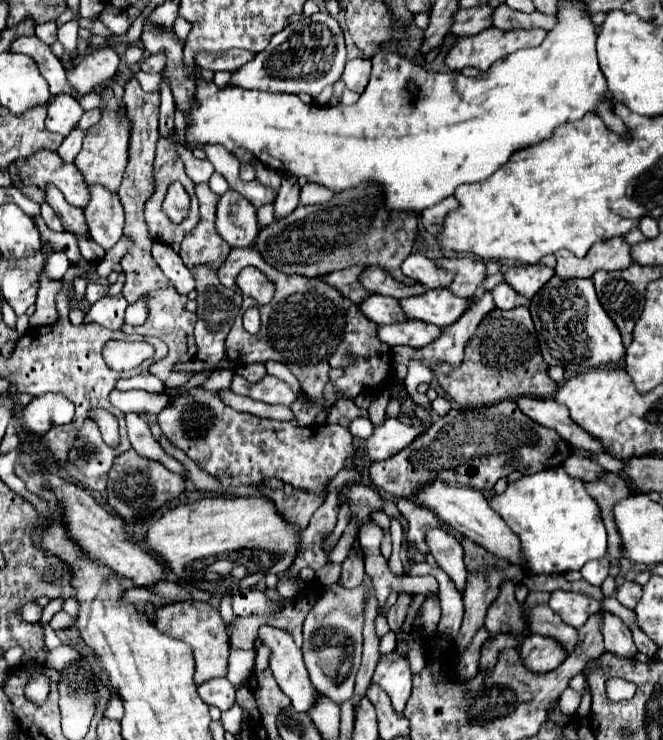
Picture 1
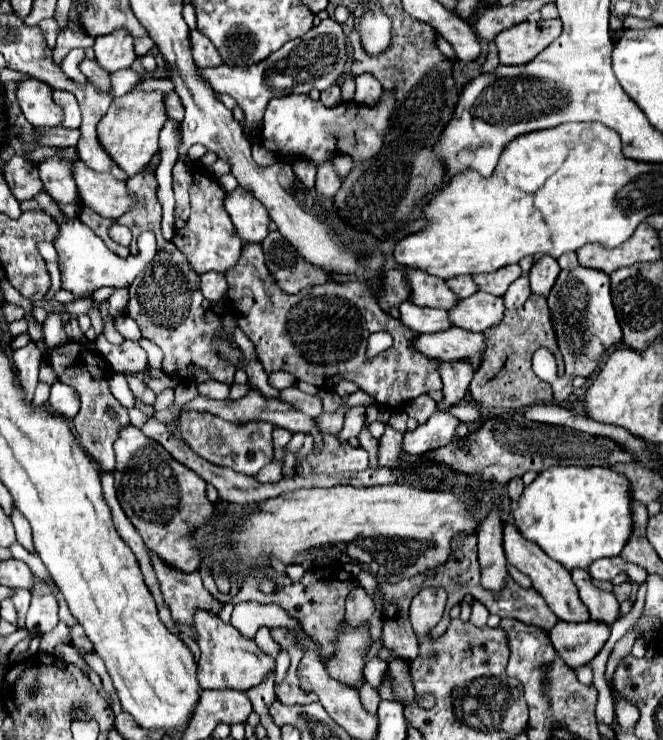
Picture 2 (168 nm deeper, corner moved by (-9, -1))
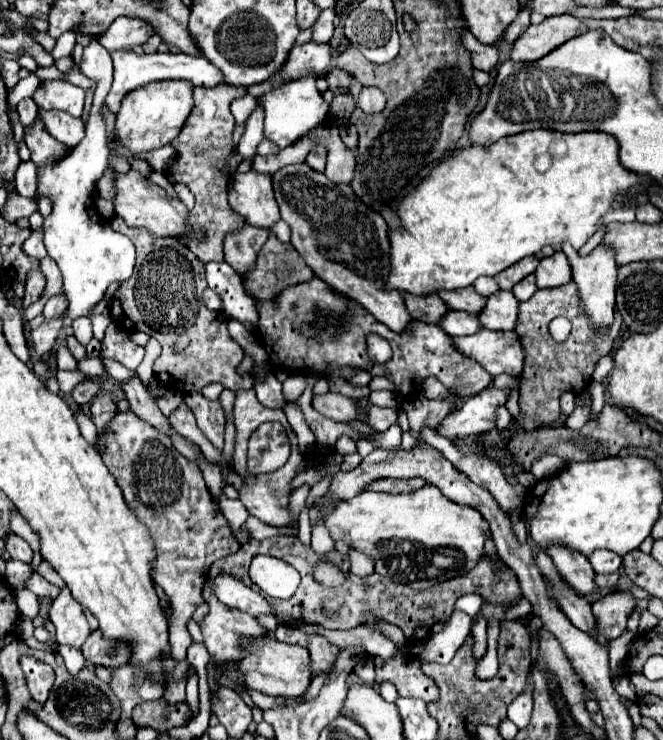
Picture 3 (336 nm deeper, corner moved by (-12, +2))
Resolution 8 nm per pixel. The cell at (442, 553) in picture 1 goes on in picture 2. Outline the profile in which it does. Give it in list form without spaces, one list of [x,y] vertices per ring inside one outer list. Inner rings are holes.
[[[475,599],[475,601],[471,603],[471,619],[469,619],[469,623],[477,625],[477,627],[485,627],[487,617],[489,617],[489,611],[485,609],[485,605],[481,605],[481,603]]]

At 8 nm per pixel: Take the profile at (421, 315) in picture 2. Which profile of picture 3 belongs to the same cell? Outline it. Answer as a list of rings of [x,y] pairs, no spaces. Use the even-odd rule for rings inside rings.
[[[450,310],[440,326],[446,330],[446,334],[450,336],[470,336],[470,334],[476,334],[482,326],[476,318],[476,314],[470,314],[470,312],[458,312],[458,310]]]

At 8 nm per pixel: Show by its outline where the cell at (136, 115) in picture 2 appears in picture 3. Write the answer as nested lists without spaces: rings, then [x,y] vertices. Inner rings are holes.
[[[182,80],[152,82],[148,86],[132,90],[132,94],[126,94],[122,100],[122,108],[116,116],[116,130],[122,144],[128,146],[134,156],[170,144],[172,138],[176,138],[176,134],[180,132],[188,114],[192,112],[194,106],[192,94],[194,94],[192,82],[182,82]]]

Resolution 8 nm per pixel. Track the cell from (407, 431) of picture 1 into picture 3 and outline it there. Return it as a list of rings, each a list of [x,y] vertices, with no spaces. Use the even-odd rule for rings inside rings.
[[[494,386],[468,398],[462,408],[448,414],[440,426],[440,434],[446,438],[466,438],[470,434],[482,434],[496,428],[496,410],[508,402],[510,390],[498,390]]]

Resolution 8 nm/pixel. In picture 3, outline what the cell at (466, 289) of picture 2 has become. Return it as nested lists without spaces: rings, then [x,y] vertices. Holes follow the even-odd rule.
[[[482,276],[474,282],[474,288],[478,294],[482,296],[492,296],[496,290],[500,290],[500,286],[496,286],[496,280],[494,278],[488,278],[488,276]]]

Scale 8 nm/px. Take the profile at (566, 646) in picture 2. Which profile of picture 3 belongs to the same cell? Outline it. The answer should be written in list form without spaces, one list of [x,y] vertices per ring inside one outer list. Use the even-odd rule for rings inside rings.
[[[612,592],[592,604],[598,622],[598,640],[614,640],[626,630],[630,614],[636,610],[636,598],[630,592]]]

